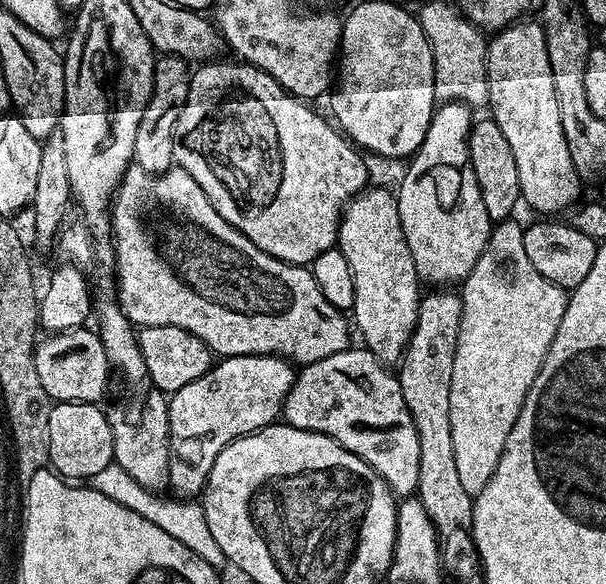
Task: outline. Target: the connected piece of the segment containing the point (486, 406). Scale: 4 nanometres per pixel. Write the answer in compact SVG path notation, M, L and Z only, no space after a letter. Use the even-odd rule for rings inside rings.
M513 217L500 220L490 230L489 244L483 249L479 261L475 261L475 269L471 269L471 273L459 287L461 320L459 321L459 337L455 345L455 369L451 369L451 437L455 441L455 465L459 472L459 482L463 484L463 489L467 489L467 493L474 497L480 494L487 485L487 481L491 481L491 477L499 465L499 457L503 457L507 437L511 433L511 429L523 409L523 401L551 349L551 341L555 341L555 333L559 333L559 321L563 321L563 313L569 304L570 292L564 287L547 281L547 277L539 274L535 265L531 265L531 261L527 261L527 251L523 249L523 227L515 220L516 218Z

